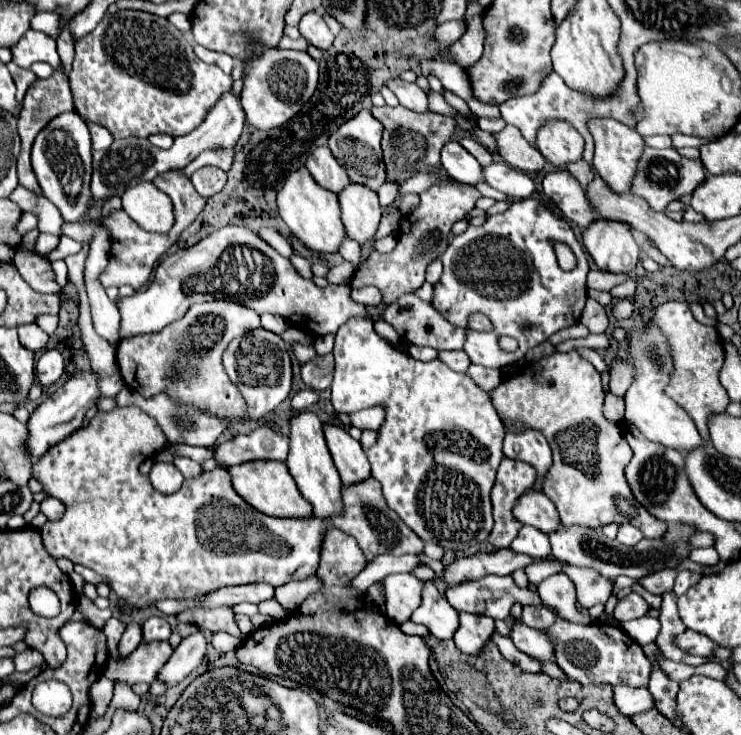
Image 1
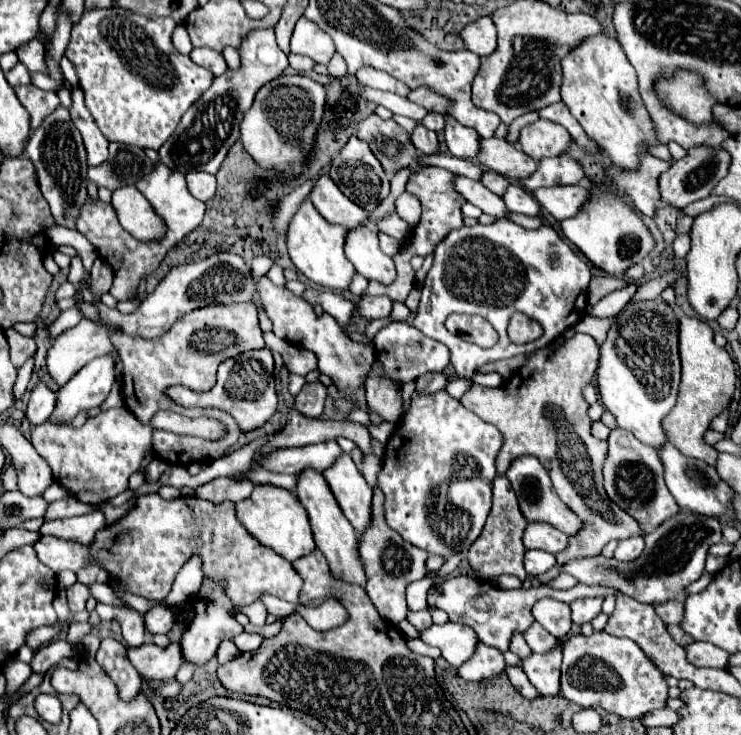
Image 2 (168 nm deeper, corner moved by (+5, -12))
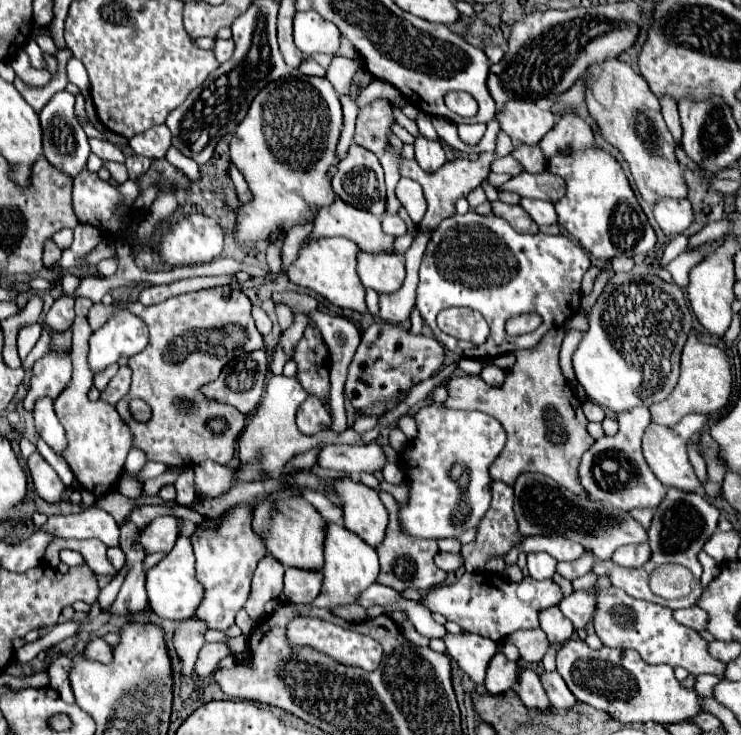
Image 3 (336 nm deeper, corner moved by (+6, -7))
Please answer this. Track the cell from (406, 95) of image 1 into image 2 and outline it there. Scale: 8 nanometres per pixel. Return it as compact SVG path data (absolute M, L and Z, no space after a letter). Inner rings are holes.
M417 122L413 134L411 134L411 142L417 146L419 152L423 154L431 154L437 150L439 142L437 142L437 134L433 130L427 130L421 122Z

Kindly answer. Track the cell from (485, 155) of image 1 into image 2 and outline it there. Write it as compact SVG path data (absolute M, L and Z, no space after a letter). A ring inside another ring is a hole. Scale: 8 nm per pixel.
M483 170L483 174L481 174L481 184L483 186L487 186L491 192L495 192L497 196L501 196L503 192L505 192L505 188L509 186L509 180L507 178L503 178L501 174L497 174L497 172L489 172L489 170Z

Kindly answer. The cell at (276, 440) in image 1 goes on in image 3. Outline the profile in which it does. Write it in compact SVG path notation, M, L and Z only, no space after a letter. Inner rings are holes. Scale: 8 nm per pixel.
M370 443L370 445L364 445L364 447L358 447L358 445L326 445L322 451L320 451L320 457L318 457L318 465L324 467L324 469L344 469L344 471L350 471L350 473L378 473L384 469L386 465L386 455L382 451L382 447L378 447L376 443Z

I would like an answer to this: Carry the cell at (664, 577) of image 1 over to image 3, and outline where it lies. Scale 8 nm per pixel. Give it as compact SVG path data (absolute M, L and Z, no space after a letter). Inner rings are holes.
M700 607L678 609L678 611L674 611L674 619L694 631L706 631L706 623L708 623L708 615Z

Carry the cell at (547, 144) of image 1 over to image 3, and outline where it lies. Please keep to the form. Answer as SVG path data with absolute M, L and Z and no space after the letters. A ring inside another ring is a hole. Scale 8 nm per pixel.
M520 99L506 103L502 113L496 113L496 121L512 141L524 145L536 145L556 125L554 113L550 109L544 111L536 103Z

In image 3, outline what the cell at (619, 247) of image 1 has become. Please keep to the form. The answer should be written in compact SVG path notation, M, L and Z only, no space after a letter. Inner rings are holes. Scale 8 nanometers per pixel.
M600 147L574 151L574 155L558 153L548 161L548 171L566 181L564 199L554 201L558 221L590 255L608 261L612 257L632 257L654 249L654 229L636 201L622 165L612 153L602 151Z

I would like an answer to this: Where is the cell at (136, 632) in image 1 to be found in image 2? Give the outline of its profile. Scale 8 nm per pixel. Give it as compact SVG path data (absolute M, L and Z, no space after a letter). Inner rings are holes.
M98 603L95 608L99 618L117 618L123 630L123 640L129 648L141 646L145 642L145 626L143 616L133 608L113 608L107 604Z

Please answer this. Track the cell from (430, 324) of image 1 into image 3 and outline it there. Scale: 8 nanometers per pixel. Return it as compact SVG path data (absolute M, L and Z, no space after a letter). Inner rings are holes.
M374 323L370 325L356 349L356 355L348 367L346 379L346 397L350 399L356 411L364 411L374 407L376 403L384 403L386 411L392 411L398 403L406 399L410 389L434 373L444 363L444 347L430 337L412 335L398 325L390 323Z

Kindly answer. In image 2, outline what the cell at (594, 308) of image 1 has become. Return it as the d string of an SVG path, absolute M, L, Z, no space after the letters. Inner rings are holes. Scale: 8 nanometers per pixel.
M577 332L573 338L565 340L565 344L557 350L541 348L541 350L533 352L533 356L527 360L527 364L515 376L515 380L509 382L505 388L485 388L485 386L473 384L461 398L465 408L475 412L485 422L495 424L503 436L503 446L497 454L497 472L505 474L509 462L521 454L537 456L541 460L541 464L545 466L545 470L549 472L559 498L567 504L567 508L571 508L579 516L579 520L583 520L583 528L575 536L569 536L567 548L557 554L557 564L563 564L571 558L595 556L613 538L623 540L623 538L647 534L635 518L627 516L627 512L623 512L603 492L603 460L607 458L607 442L597 440L591 434L591 418L587 416L589 404L583 398L583 388L593 380L597 366L599 366L599 346L595 344L595 340L589 334Z

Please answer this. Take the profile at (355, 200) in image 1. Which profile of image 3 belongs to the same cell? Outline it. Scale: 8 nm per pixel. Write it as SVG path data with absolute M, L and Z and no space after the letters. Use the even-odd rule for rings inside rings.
M360 251L360 255L358 255L358 275L360 275L362 285L366 289L374 289L380 295L394 293L404 283L404 261L402 261L402 255L394 255L394 253L390 253L390 255L384 255L384 253L370 255L370 253Z

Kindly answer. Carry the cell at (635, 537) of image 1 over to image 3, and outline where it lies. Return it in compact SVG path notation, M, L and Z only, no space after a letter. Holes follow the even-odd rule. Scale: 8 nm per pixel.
M648 543L624 545L624 547L620 547L620 549L612 555L612 561L618 563L620 567L626 567L626 569L642 567L644 563L648 563L648 559L650 559L650 547L648 547Z

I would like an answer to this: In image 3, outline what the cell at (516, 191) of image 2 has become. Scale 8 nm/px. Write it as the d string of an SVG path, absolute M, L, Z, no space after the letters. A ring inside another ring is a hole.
M522 199L520 203L528 215L538 223L538 225L558 225L558 215L556 209L550 201L536 201L536 199Z

